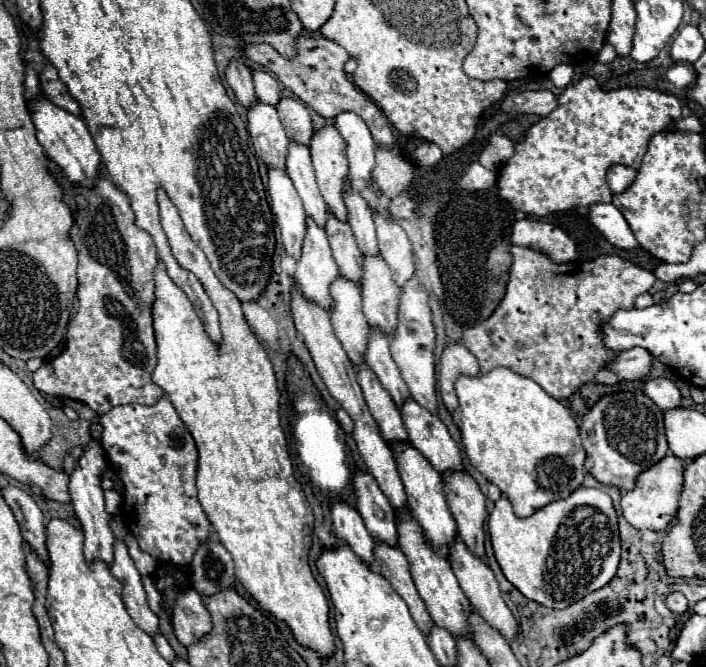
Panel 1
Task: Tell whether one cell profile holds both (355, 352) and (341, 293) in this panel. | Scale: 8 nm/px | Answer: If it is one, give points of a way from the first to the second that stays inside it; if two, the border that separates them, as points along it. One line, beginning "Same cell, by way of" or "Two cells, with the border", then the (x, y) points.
Same cell, by way of (354, 329)

